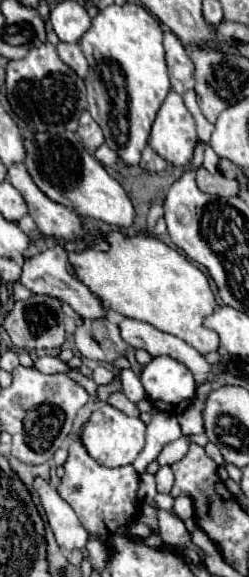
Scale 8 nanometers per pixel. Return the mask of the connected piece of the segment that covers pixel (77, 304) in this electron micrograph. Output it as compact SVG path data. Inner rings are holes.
M55 245L23 263L23 275L21 275L21 285L31 289L37 295L51 295L57 297L65 303L69 303L83 319L103 319L107 317L107 307L99 297L95 297L79 279L71 277L67 273L67 251L63 245Z

